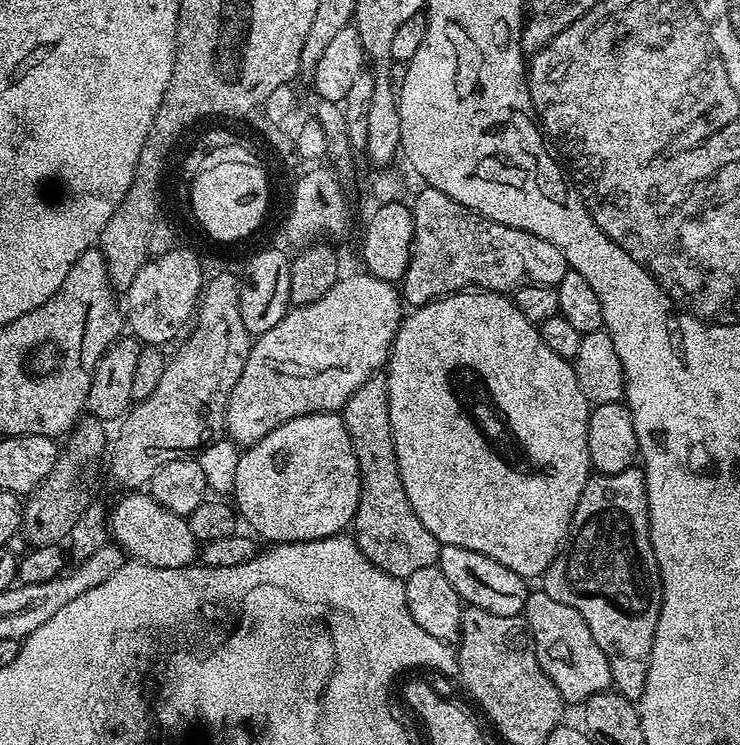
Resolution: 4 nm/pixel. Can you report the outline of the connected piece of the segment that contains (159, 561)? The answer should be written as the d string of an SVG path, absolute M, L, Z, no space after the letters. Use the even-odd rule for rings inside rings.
M132 490L110 512L110 536L131 559L155 568L186 568L198 560L198 541L190 534L187 519L162 507L151 494Z

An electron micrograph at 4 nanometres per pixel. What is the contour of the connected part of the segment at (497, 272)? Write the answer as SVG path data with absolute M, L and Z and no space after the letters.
M424 186L421 189L416 201L411 201L410 204L414 218L414 238L410 266L406 266L402 281L402 299L405 305L421 308L431 300L465 290L512 294L522 286L555 286L569 272L562 250L558 250L558 246L554 246L546 238L538 238L538 234L530 234L514 226L502 226L502 222L494 222L462 206L462 202L454 202L450 194L442 194L442 190L437 188Z

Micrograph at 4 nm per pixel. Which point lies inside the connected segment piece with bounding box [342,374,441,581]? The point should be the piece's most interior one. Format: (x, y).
(387, 530)

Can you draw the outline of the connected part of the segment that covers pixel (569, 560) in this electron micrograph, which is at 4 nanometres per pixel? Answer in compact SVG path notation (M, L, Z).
M633 466L618 474L589 475L582 498L572 515L568 537L544 572L542 583L542 591L550 594L550 598L566 602L566 606L574 606L574 610L586 618L586 626L590 626L590 634L594 634L598 650L602 650L602 654L606 654L606 662L610 662L612 688L628 700L639 701L646 686L654 630L662 610L662 582L658 562L654 558L654 546L650 542L646 482L639 467Z

